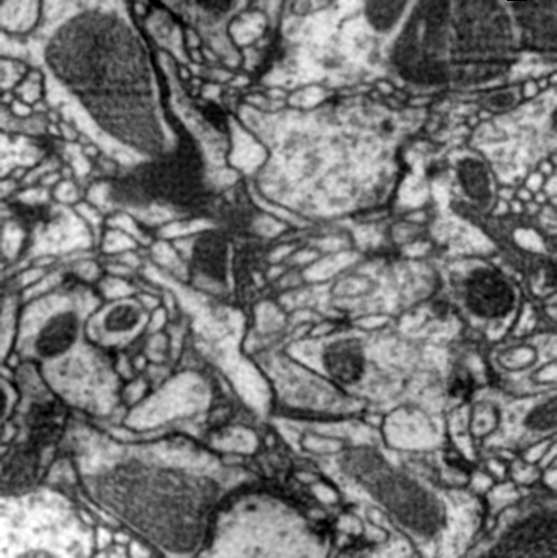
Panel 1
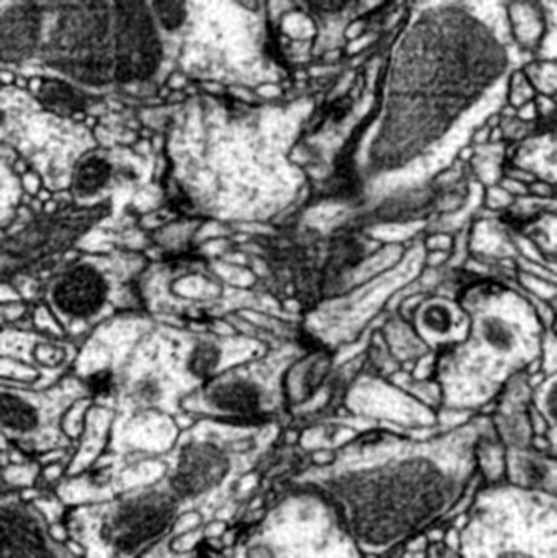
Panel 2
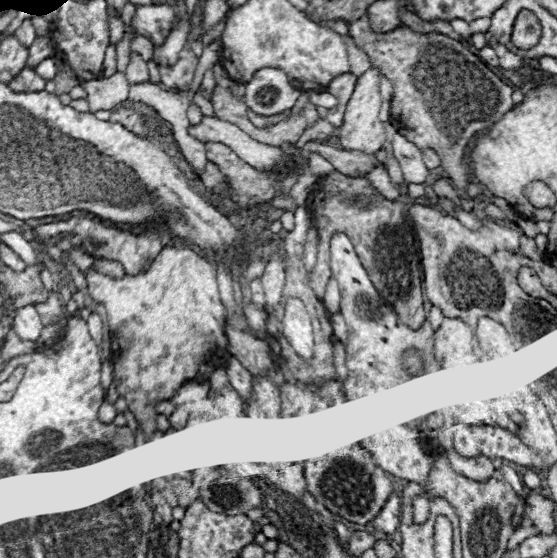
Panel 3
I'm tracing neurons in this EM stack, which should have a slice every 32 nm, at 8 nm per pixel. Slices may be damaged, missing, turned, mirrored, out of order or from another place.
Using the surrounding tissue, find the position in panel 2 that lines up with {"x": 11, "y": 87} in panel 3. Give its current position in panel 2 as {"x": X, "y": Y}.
{"x": 519, "y": 72}

